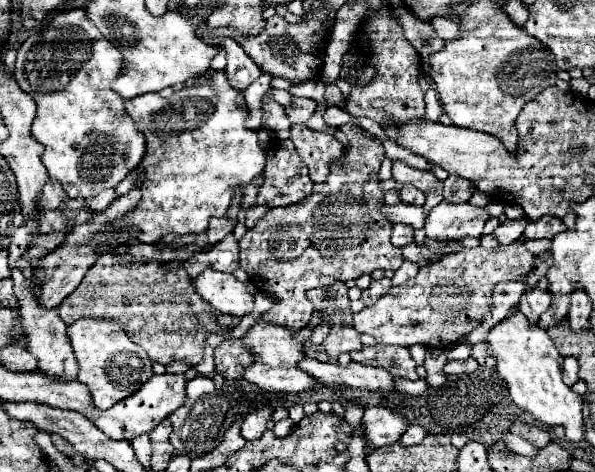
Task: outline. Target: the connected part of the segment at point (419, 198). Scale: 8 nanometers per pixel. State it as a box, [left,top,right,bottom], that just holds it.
[399,184,425,206]

